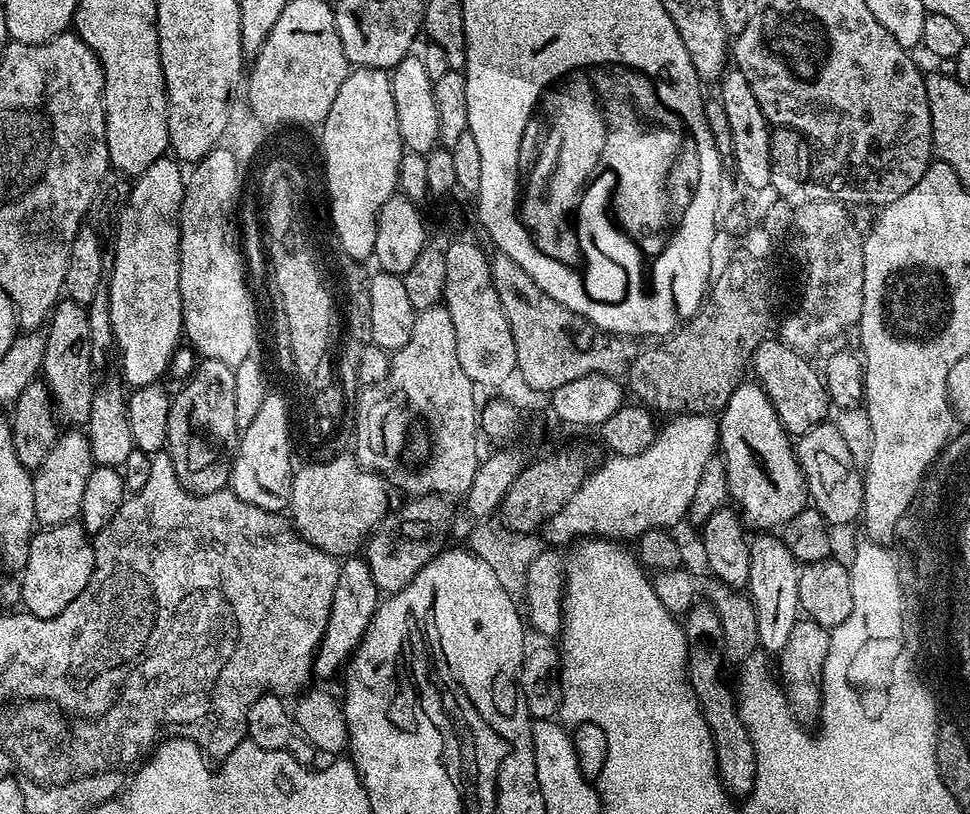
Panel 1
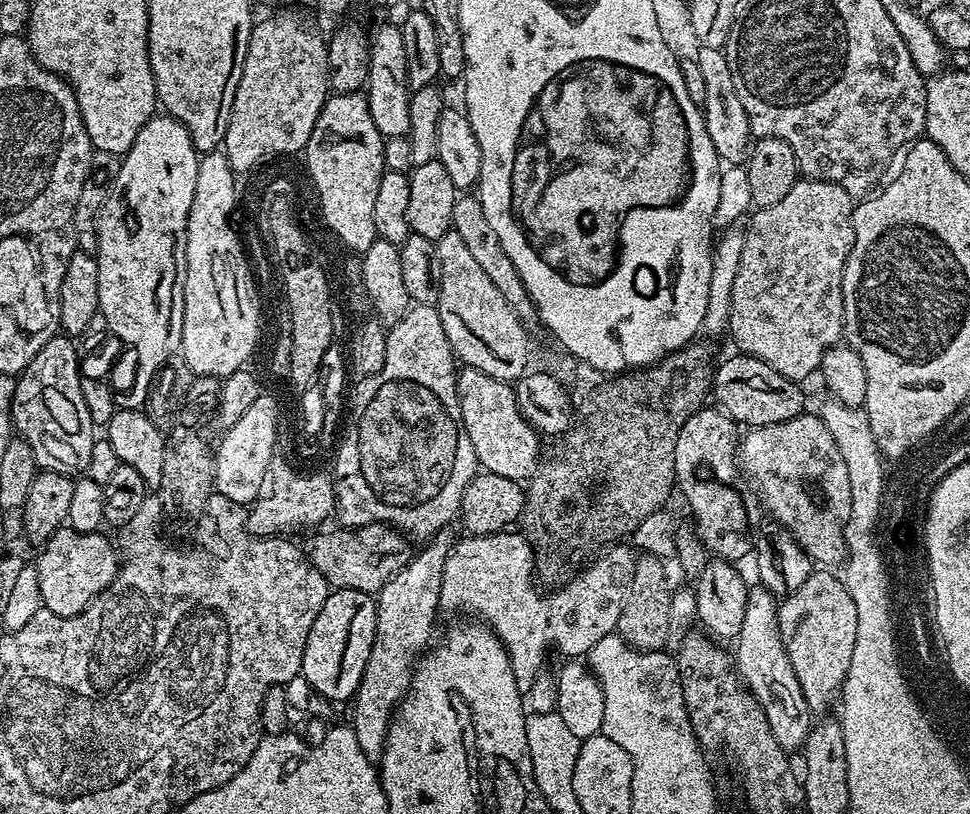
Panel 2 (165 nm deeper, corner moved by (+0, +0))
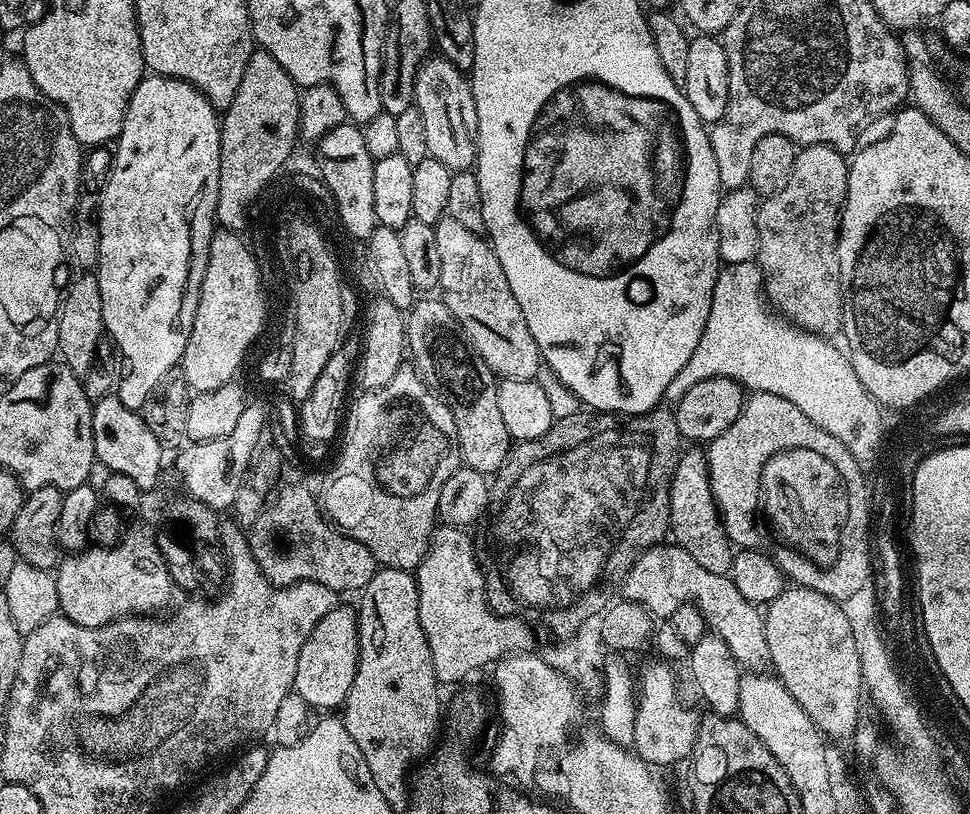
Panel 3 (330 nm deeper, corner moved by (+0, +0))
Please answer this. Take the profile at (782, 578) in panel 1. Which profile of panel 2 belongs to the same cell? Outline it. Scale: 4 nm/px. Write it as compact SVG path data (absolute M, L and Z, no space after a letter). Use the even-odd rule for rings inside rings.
M762 586L749 587L746 618L742 618L742 630L735 645L737 648L734 648L734 663L744 687L754 694L754 698L762 706L766 722L770 722L770 730L774 730L774 738L778 738L778 746L792 754L795 753L795 748L796 751L803 749L808 731L814 723L814 714L808 709L802 686L798 686L798 678L794 678L786 646L782 646L777 607L777 597L772 593Z

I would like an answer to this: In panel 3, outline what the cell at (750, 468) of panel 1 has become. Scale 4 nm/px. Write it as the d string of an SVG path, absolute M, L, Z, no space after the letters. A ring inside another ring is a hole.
M692 446L689 450L681 451L680 461L674 470L672 488L670 490L670 536L675 543L702 566L702 570L710 570L710 574L729 575L732 571L734 545L726 534L724 522L719 518L704 520L704 508L712 508L712 482L708 479L708 457L699 447Z

